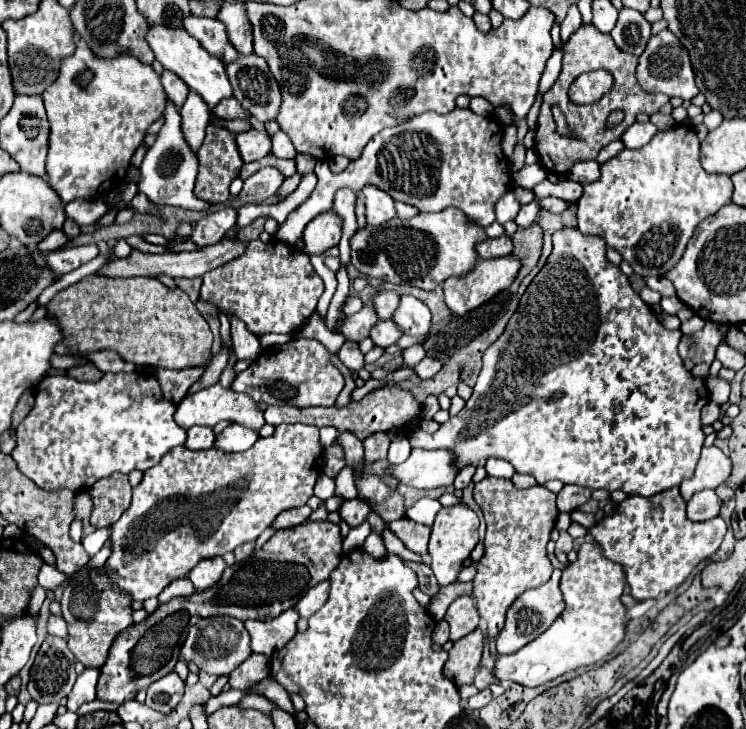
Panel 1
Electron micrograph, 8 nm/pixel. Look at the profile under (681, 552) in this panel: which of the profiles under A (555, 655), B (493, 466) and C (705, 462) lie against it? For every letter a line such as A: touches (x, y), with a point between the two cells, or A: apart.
A: touches (612, 560)
B: apart
C: touches (681, 494)

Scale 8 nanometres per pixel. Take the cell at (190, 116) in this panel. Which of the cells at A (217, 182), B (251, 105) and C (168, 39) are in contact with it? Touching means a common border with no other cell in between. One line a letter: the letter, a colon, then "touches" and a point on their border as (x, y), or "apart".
A: touches (204, 137)
B: apart
C: touches (201, 97)

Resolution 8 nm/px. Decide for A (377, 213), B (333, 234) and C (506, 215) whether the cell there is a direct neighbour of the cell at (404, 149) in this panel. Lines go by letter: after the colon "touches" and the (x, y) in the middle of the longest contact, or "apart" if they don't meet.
A: touches (379, 188)
B: touches (312, 219)
C: touches (498, 201)

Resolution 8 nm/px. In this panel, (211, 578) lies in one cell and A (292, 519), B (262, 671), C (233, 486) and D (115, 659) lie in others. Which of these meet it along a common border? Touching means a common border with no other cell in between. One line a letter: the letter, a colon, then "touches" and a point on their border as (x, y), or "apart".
A: apart
B: apart
C: touches (201, 560)
D: touches (213, 584)

